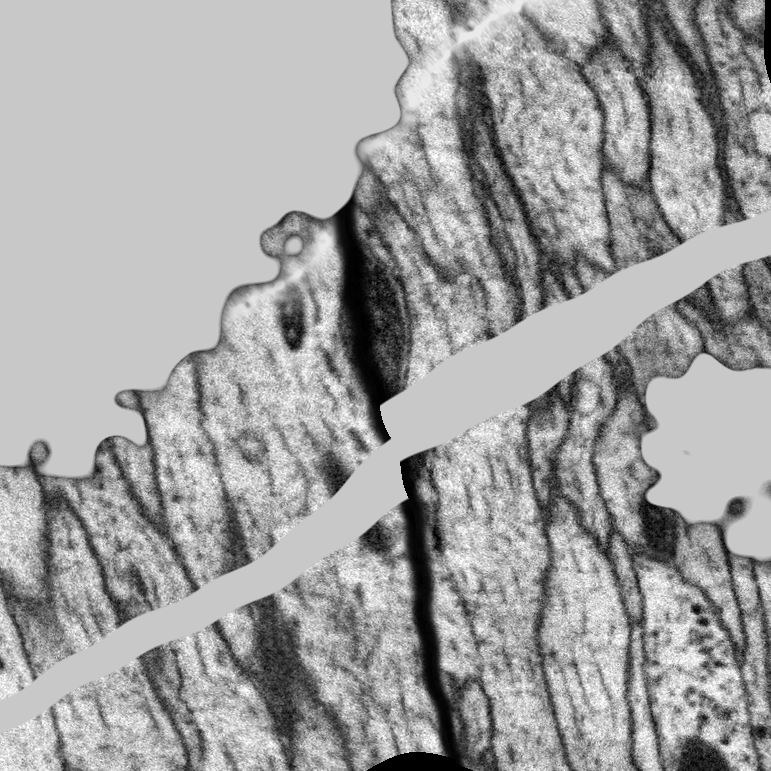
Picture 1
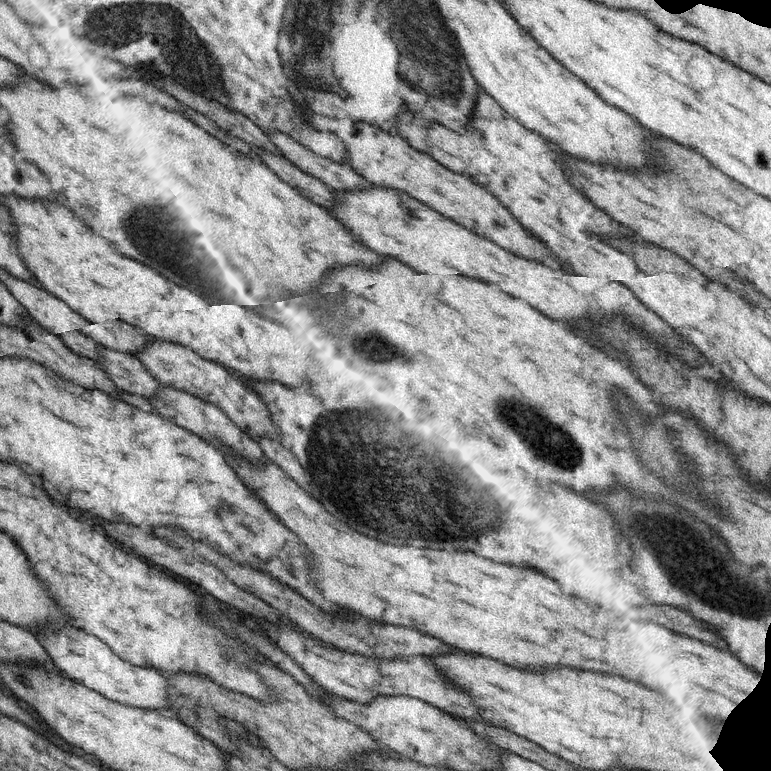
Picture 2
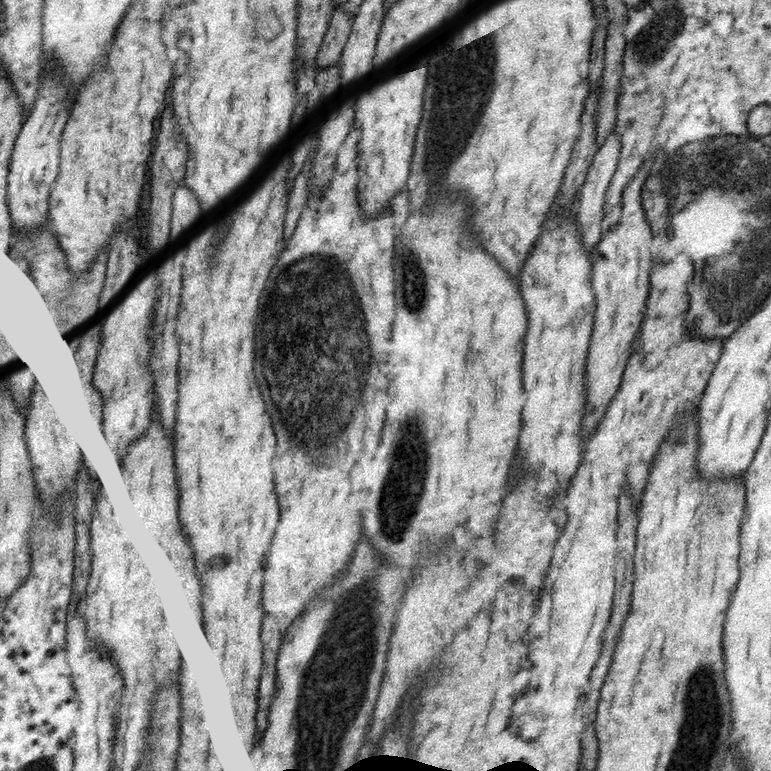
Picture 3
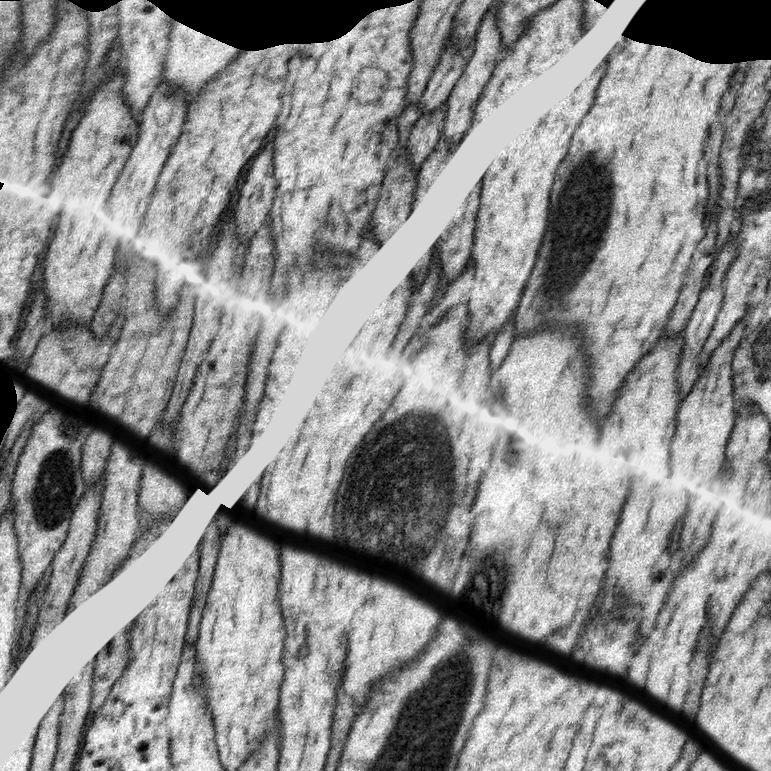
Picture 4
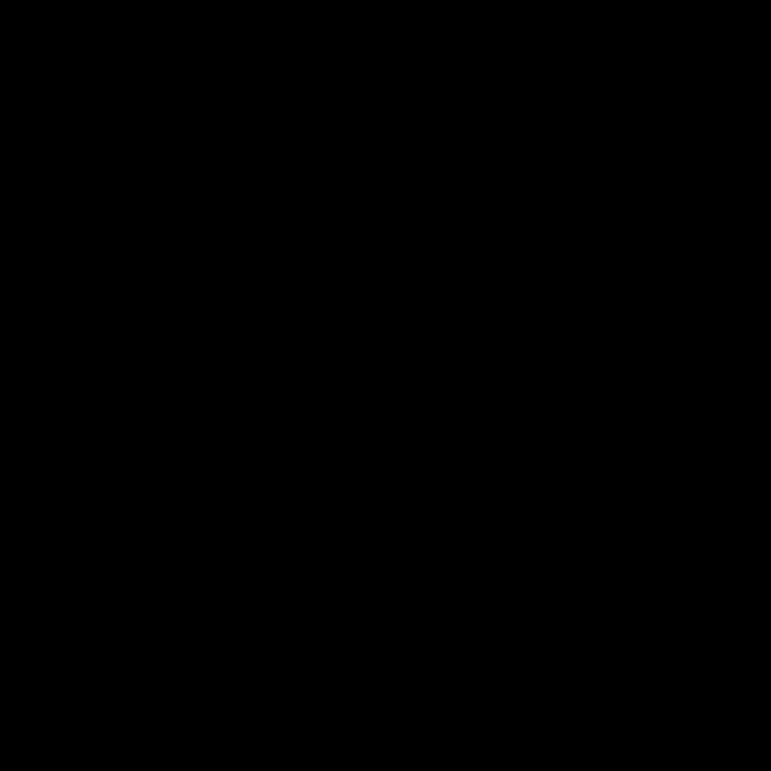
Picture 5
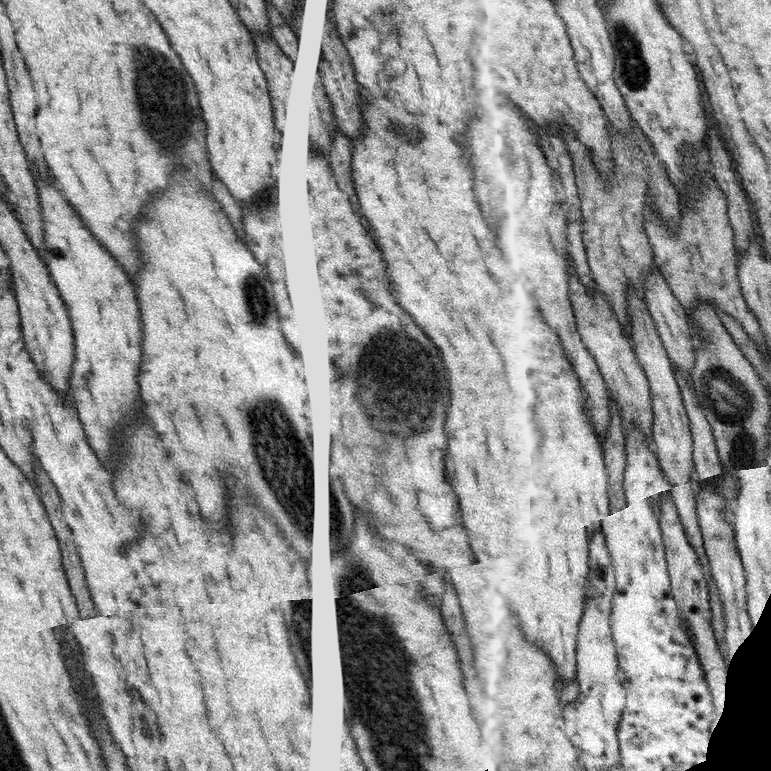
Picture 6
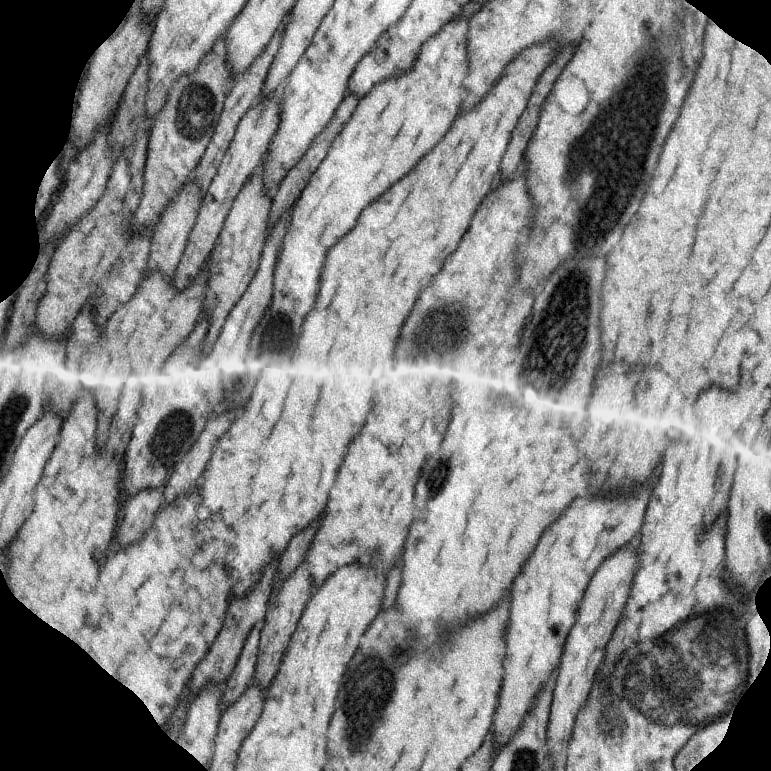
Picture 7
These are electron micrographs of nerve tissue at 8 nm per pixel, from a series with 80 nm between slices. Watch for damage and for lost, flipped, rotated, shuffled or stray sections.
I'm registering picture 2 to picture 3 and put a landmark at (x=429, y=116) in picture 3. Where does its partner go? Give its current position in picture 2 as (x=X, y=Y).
(x=196, y=284)

